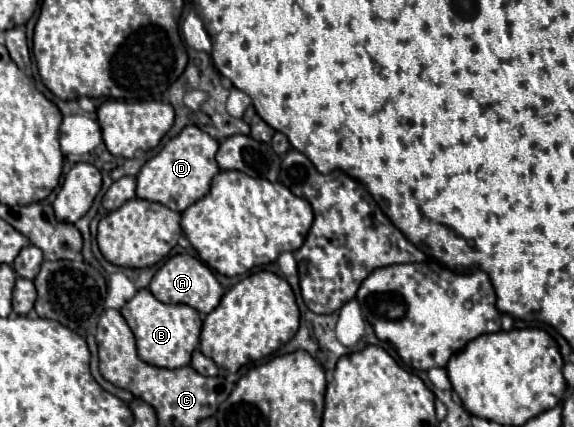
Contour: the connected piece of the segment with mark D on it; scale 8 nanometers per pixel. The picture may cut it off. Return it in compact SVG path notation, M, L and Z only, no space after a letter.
M186 126L176 138L172 138L152 160L148 160L136 176L136 198L158 202L170 210L184 212L190 204L202 200L210 192L212 178L220 172L214 156L218 142L202 132L198 126Z

